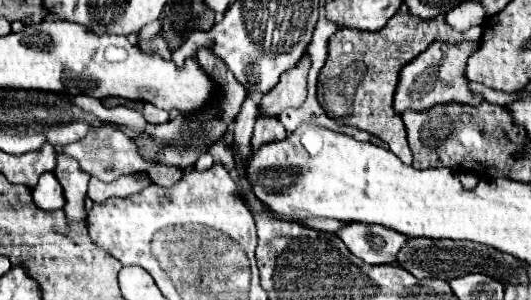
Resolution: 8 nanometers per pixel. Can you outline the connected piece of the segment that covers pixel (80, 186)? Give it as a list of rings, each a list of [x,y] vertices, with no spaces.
[[[59,151],[57,157],[57,167],[53,171],[61,183],[61,187],[65,189],[65,215],[67,221],[83,221],[85,219],[85,197],[87,197],[87,183],[89,183],[89,175],[85,171],[81,171],[81,167],[77,165],[77,161],[73,161],[71,157],[65,157]]]

